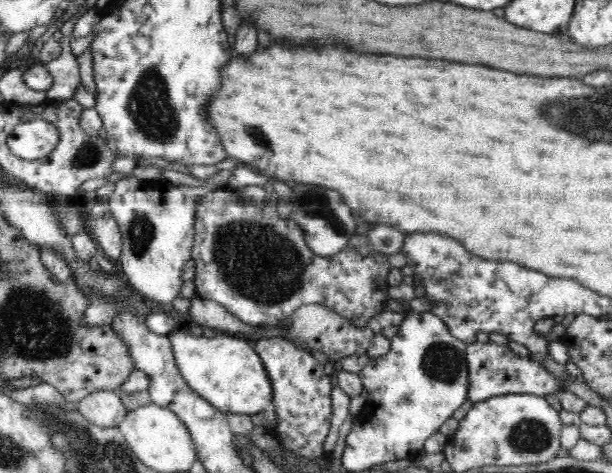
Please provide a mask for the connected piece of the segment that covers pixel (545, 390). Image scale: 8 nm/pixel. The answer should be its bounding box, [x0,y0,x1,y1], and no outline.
[466,341,568,402]

